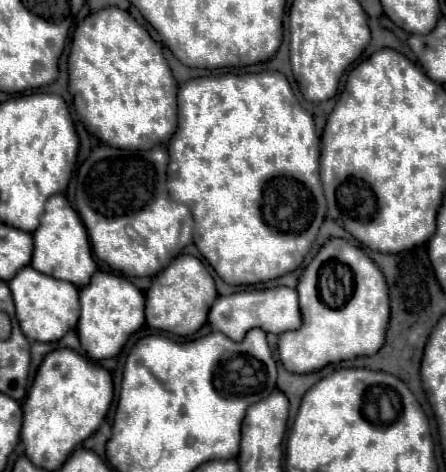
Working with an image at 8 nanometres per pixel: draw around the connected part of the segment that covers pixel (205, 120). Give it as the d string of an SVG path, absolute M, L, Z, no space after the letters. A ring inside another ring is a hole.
M265 71L245 74L219 74L208 77L194 78L180 86L178 90L178 130L172 136L168 144L170 164L168 164L168 192L170 198L186 204L194 216L194 244L200 250L200 254L210 262L210 266L216 270L216 274L234 286L240 284L256 284L280 278L292 270L296 270L304 256L308 254L310 246L314 244L318 236L318 228L326 216L326 200L318 176L318 158L320 158L320 138L314 130L312 116L300 106L296 100L286 76L282 72Z

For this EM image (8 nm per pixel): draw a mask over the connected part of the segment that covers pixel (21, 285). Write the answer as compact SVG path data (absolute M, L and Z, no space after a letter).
M32 266L22 268L10 282L12 298L16 304L16 318L20 322L22 332L38 342L58 342L68 330L76 328L80 316L78 304L78 288L64 280L56 280L52 276L44 276L36 272Z

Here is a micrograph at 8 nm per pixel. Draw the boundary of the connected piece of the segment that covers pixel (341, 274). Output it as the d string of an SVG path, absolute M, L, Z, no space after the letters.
M340 238L328 240L314 256L314 260L306 266L296 290L302 312L302 326L294 332L280 334L278 340L278 354L288 372L294 374L316 372L330 362L340 362L356 356L370 356L378 352L378 348L384 344L384 334L390 318L388 286L380 268L376 268L376 264L362 252L362 248Z

